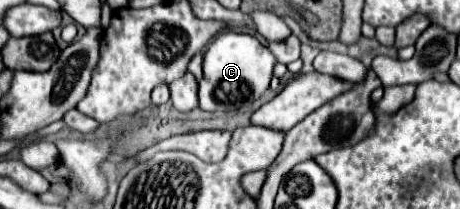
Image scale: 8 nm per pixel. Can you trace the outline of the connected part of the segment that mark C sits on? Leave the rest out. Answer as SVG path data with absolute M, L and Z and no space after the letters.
M222 31L204 53L204 77L200 81L200 109L204 111L236 111L256 101L270 85L276 57L256 37L248 33Z

